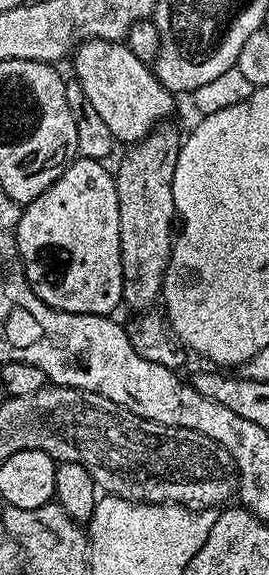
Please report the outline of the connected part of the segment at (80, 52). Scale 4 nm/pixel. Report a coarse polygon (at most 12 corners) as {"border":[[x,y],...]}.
{"border":[[121,41],[74,50],[75,82],[118,144],[147,138],[174,92]]}

